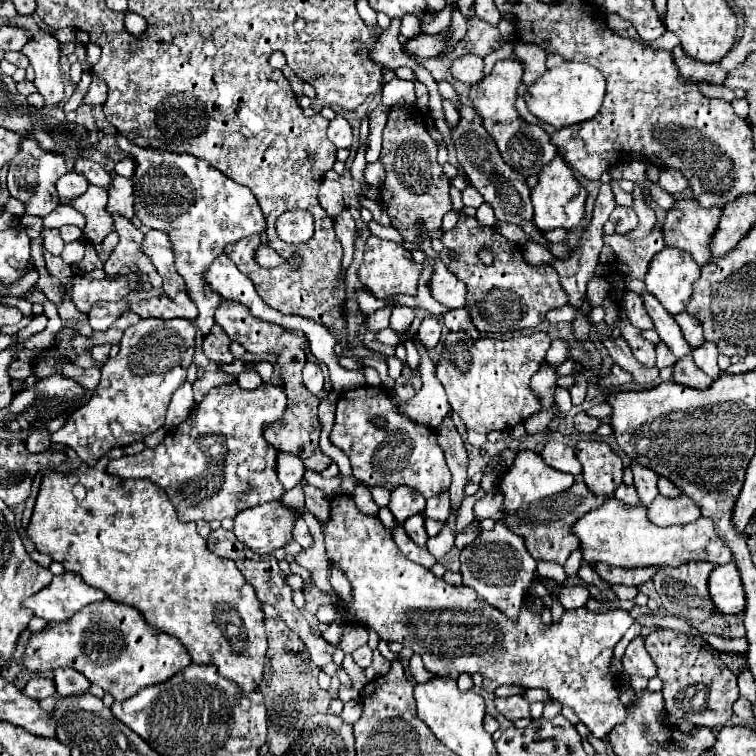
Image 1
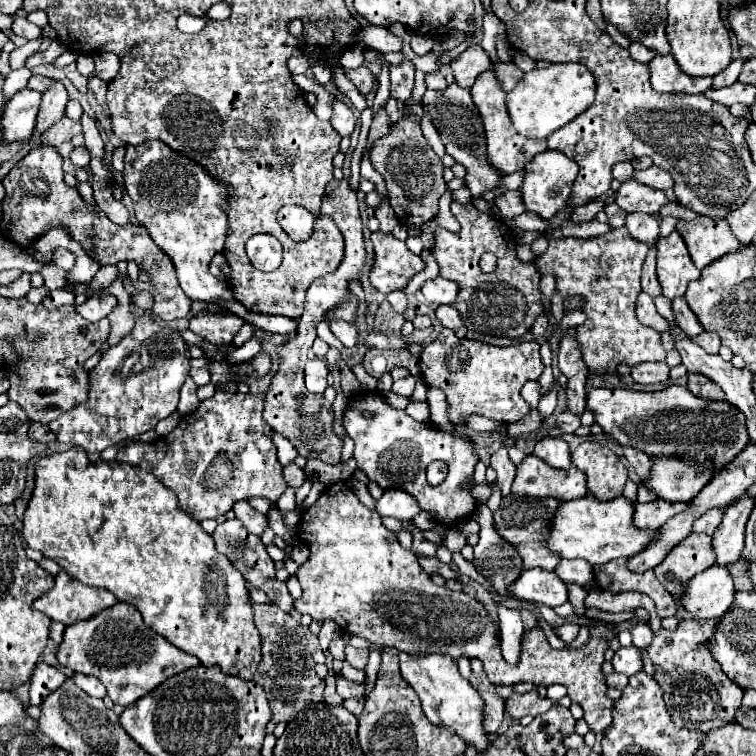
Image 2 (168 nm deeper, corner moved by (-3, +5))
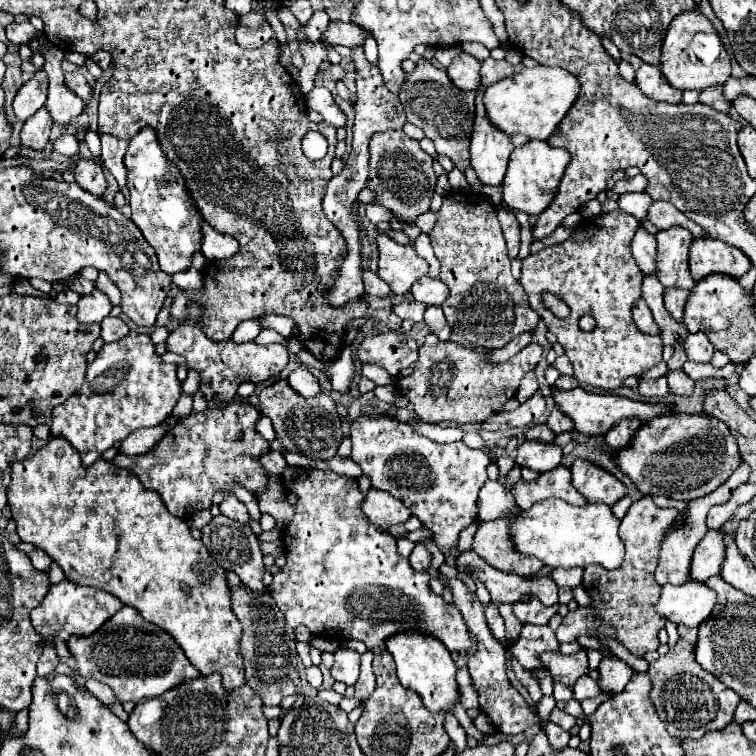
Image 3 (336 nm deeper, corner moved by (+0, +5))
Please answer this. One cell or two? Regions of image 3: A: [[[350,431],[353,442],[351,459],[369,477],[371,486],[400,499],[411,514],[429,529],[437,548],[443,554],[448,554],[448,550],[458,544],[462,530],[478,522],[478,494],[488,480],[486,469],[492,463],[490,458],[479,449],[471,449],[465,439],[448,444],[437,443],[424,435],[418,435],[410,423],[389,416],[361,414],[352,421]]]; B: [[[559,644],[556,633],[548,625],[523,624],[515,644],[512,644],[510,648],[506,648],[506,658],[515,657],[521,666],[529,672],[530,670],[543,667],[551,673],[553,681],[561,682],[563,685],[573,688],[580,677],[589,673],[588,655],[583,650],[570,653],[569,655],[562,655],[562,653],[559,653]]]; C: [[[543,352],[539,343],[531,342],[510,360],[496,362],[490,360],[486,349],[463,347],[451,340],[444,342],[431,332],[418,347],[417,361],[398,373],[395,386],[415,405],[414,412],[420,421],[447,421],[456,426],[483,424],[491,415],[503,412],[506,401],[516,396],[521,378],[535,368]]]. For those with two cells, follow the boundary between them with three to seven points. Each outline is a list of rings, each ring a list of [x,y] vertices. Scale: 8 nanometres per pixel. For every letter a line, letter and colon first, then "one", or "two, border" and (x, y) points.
A: one
B: two, border (558, 652), (552, 650), (542, 652), (537, 657), (541, 666)
C: one

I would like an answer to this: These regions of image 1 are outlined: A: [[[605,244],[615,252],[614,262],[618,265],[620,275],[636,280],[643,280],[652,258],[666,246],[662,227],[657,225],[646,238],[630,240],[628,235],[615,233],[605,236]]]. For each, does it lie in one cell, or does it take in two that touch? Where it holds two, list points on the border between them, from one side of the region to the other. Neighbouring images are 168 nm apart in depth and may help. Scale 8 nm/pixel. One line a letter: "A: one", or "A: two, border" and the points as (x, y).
A: one

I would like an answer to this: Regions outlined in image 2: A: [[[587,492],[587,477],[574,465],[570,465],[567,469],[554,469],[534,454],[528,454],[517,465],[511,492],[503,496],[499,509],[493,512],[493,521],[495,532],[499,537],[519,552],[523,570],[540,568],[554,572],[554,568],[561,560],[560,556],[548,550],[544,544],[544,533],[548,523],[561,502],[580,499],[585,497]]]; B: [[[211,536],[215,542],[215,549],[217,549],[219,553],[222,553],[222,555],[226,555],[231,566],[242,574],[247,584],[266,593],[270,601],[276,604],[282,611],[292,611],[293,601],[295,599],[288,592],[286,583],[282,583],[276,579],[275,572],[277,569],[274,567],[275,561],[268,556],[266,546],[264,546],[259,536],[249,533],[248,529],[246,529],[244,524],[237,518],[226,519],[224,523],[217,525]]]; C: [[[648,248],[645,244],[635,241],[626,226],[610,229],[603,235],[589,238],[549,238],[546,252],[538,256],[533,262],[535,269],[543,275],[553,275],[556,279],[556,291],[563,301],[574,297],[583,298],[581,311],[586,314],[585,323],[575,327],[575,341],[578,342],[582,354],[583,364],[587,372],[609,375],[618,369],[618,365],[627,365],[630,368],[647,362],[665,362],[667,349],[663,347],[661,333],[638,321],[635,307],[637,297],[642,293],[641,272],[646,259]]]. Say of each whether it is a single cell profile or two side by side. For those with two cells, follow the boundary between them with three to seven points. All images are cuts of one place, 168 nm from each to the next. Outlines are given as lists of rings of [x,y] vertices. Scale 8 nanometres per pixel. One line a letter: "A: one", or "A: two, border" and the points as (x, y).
A: two, border (510, 492), (534, 497), (552, 497), (560, 502)
B: one
C: one

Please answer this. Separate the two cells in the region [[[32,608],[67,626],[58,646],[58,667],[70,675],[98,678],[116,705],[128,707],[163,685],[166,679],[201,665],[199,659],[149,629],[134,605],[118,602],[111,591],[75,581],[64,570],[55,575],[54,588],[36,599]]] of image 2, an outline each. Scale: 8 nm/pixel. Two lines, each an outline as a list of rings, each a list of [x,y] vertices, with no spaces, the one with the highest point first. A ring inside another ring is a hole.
[[[61,570],[55,575],[55,585],[49,592],[41,595],[32,603],[32,608],[40,613],[44,613],[51,621],[63,623],[65,626],[78,624],[79,621],[93,620],[99,613],[117,605],[118,599],[114,593],[101,587],[92,587],[75,581],[66,571]]]
[[[118,602],[93,620],[67,626],[63,637],[58,646],[58,667],[70,675],[98,678],[112,702],[124,707],[136,703],[166,679],[201,665],[199,659],[149,629],[140,611],[130,603]]]

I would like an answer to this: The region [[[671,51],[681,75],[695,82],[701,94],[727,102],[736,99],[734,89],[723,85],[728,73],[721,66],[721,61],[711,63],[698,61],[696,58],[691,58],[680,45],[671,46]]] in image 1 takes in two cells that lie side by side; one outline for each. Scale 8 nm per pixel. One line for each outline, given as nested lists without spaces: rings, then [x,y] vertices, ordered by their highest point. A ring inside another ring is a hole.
[[[680,45],[671,46],[671,51],[681,75],[696,84],[709,82],[720,85],[727,79],[728,73],[721,66],[721,61],[711,63],[698,61],[696,58],[691,58]]]
[[[709,82],[697,83],[699,92],[707,95],[709,98],[720,98],[727,102],[732,102],[736,99],[735,91],[732,88],[727,88],[723,84],[710,84]]]

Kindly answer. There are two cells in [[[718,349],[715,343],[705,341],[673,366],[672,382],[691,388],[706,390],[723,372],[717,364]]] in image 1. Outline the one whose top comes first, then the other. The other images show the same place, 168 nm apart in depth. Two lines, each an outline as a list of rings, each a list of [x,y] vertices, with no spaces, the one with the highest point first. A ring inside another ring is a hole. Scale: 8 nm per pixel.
[[[705,341],[703,346],[699,346],[696,350],[692,350],[693,360],[698,368],[708,377],[716,379],[723,372],[717,364],[718,349],[715,343]]]
[[[688,353],[683,358],[678,359],[678,362],[673,368],[674,372],[671,381],[677,382],[677,384],[683,384],[683,386],[706,390],[706,387],[711,386],[714,381],[714,379],[708,377],[707,374],[704,374],[696,366],[692,353]]]

